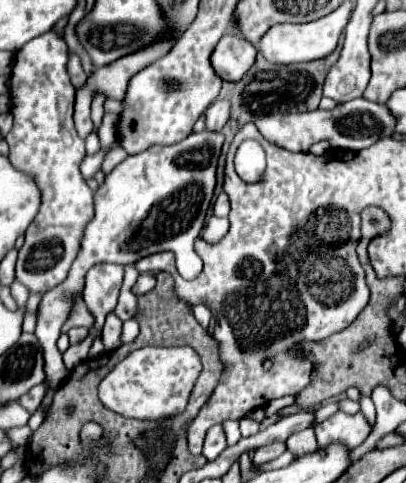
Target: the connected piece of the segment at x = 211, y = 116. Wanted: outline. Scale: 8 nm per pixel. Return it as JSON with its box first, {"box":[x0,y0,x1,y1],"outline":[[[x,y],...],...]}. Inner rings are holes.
{"box":[206,100,230,132],"outline":[[[216,100],[206,110],[206,130],[220,132],[228,118],[230,118],[230,102],[228,100]]]}

